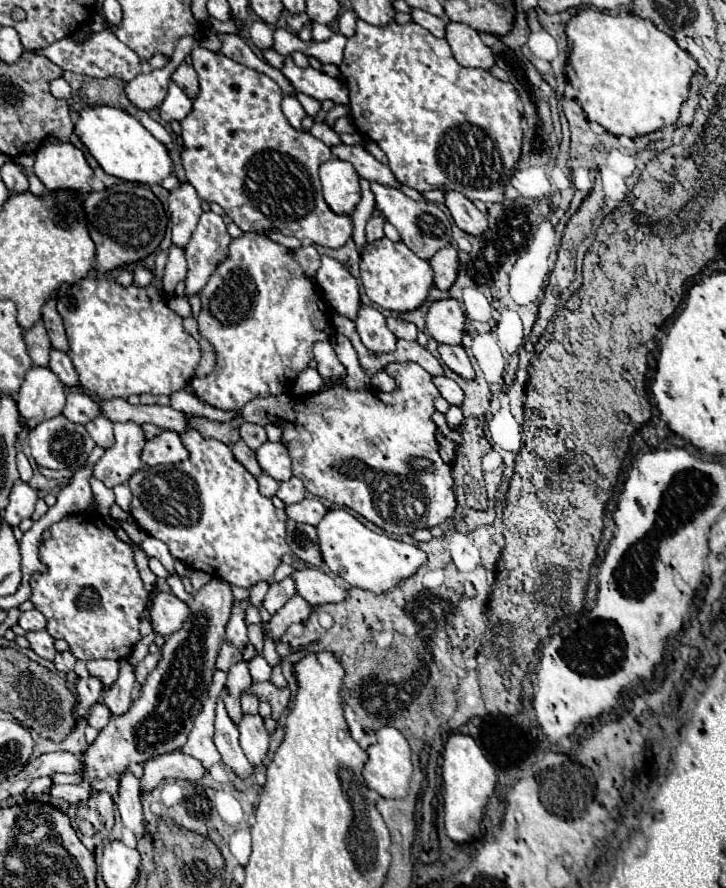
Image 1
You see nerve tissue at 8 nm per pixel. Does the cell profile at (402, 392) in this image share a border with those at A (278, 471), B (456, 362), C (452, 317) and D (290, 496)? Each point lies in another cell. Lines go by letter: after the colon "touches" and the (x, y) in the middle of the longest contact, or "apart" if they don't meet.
A: touches (289, 456)
B: apart
C: apart
D: touches (302, 483)

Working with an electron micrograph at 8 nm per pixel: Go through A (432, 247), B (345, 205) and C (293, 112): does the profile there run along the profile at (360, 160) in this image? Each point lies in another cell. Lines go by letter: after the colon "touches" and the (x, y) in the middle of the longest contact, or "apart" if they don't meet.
A: touches (385, 184)
B: touches (350, 164)
C: apart

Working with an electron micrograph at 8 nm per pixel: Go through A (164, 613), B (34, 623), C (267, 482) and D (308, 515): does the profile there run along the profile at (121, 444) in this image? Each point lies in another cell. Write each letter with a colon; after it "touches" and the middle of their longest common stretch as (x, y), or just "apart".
A: apart
B: apart
C: apart
D: apart

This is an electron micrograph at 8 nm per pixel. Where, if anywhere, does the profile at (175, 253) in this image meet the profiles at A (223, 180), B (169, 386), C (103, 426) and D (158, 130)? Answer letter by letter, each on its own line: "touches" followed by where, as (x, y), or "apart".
A: apart
B: touches (163, 276)
C: apart
D: apart

